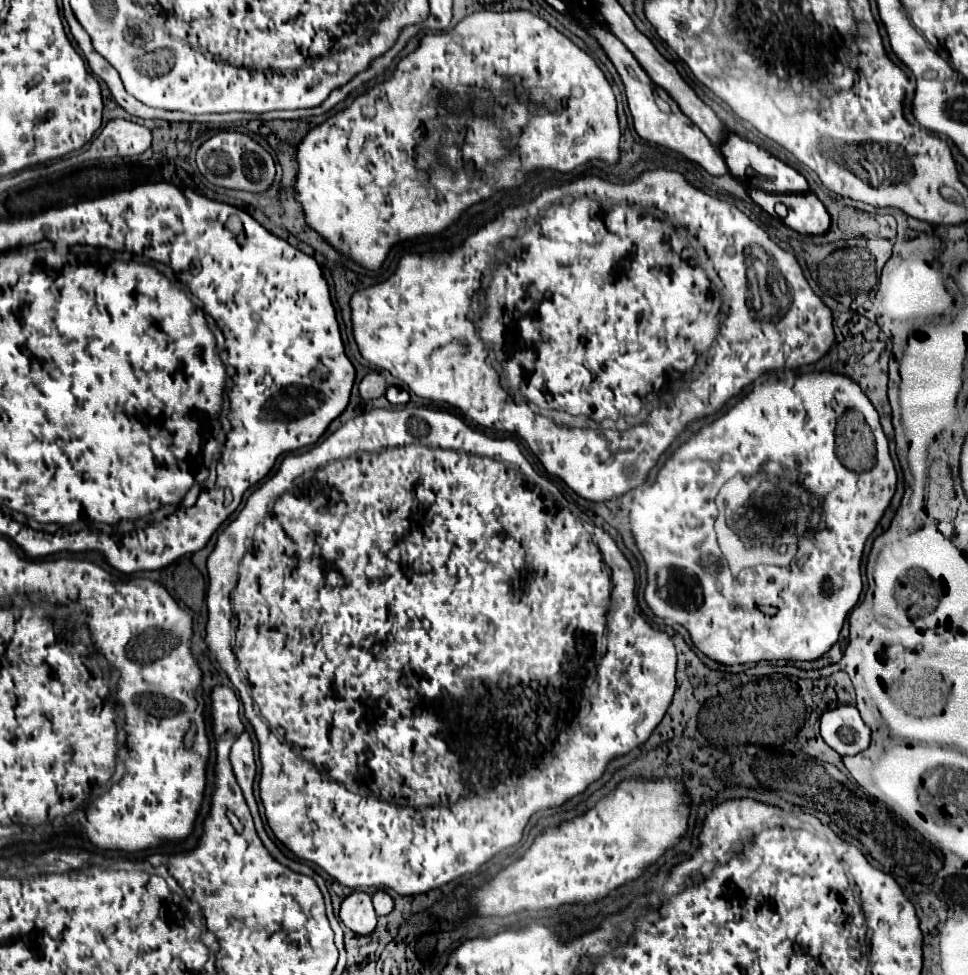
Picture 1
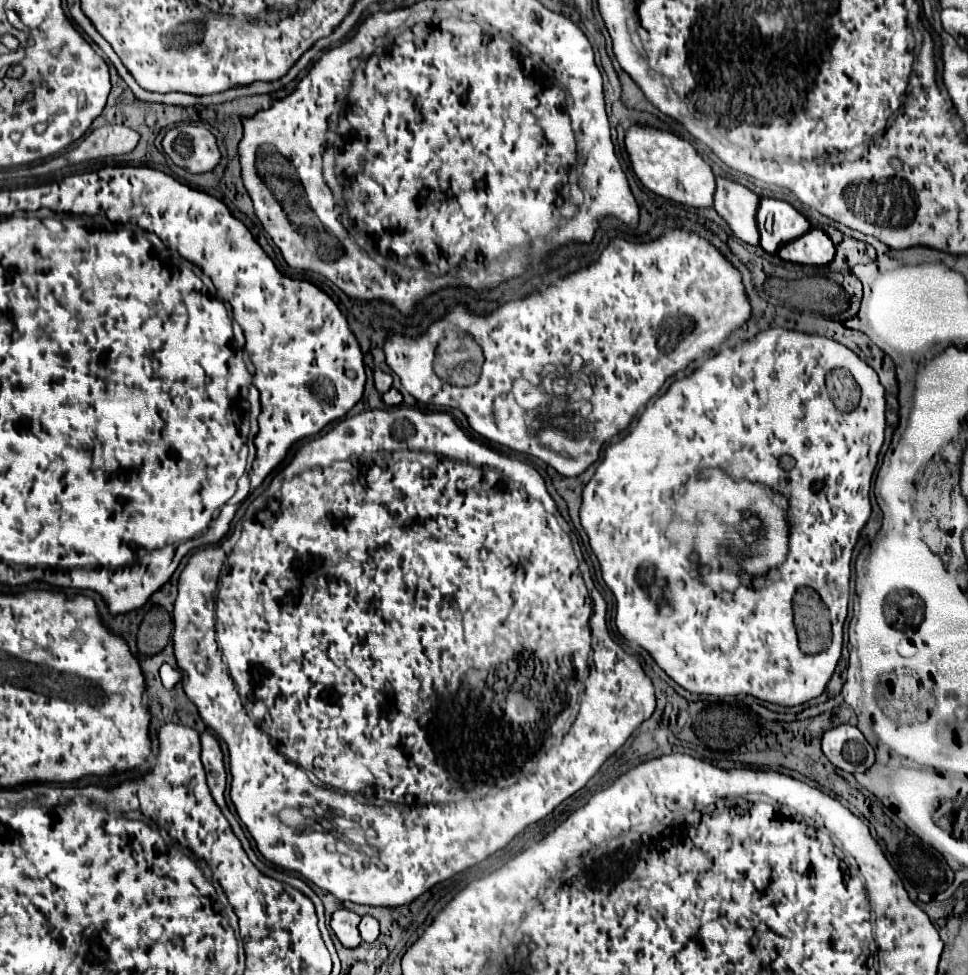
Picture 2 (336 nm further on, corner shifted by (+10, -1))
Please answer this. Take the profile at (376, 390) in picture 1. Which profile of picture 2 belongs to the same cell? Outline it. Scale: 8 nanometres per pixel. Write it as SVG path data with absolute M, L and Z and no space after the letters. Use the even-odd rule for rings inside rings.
M376 369L374 371L374 385L380 393L386 393L392 387L392 377L388 373L384 373L382 369Z

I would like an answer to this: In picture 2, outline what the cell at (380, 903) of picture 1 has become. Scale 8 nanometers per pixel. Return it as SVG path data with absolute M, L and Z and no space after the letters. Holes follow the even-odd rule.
M364 915L360 921L360 935L364 941L372 943L378 937L378 921L372 915Z

